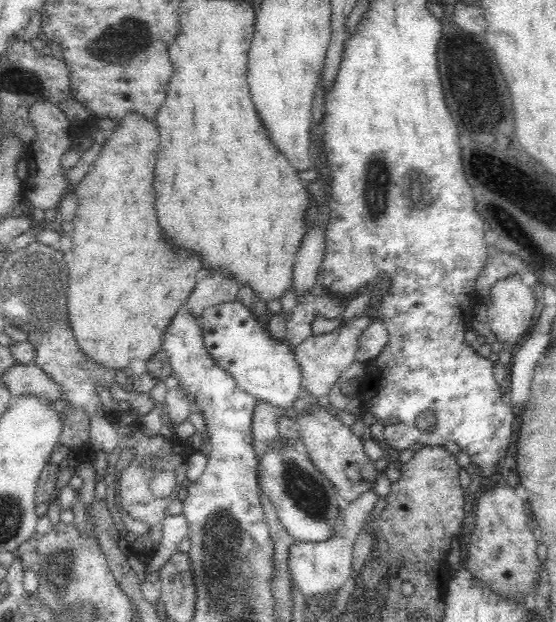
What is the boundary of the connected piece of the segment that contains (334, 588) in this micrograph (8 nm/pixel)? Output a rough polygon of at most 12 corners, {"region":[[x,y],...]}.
{"region":[[378,496],[344,504],[330,539],[296,541],[290,576],[307,599],[336,594],[353,571],[353,544]]}

